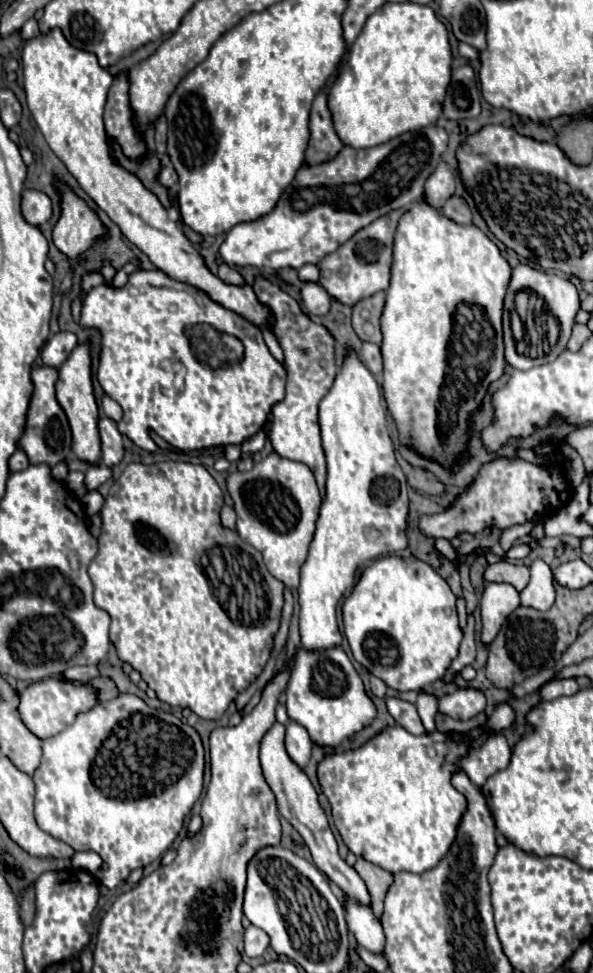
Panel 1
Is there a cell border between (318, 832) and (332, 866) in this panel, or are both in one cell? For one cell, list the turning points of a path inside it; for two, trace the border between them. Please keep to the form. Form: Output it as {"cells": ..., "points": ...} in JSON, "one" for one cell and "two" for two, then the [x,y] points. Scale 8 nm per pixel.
{"cells":"one","points":[[328,867]]}

